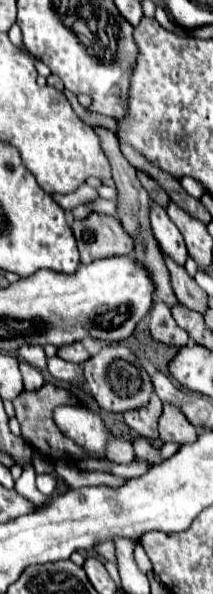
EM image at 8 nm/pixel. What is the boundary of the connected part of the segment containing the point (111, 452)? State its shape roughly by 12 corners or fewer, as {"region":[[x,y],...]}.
{"region":[[109,439],[107,457],[131,463],[135,453],[129,441]]}

